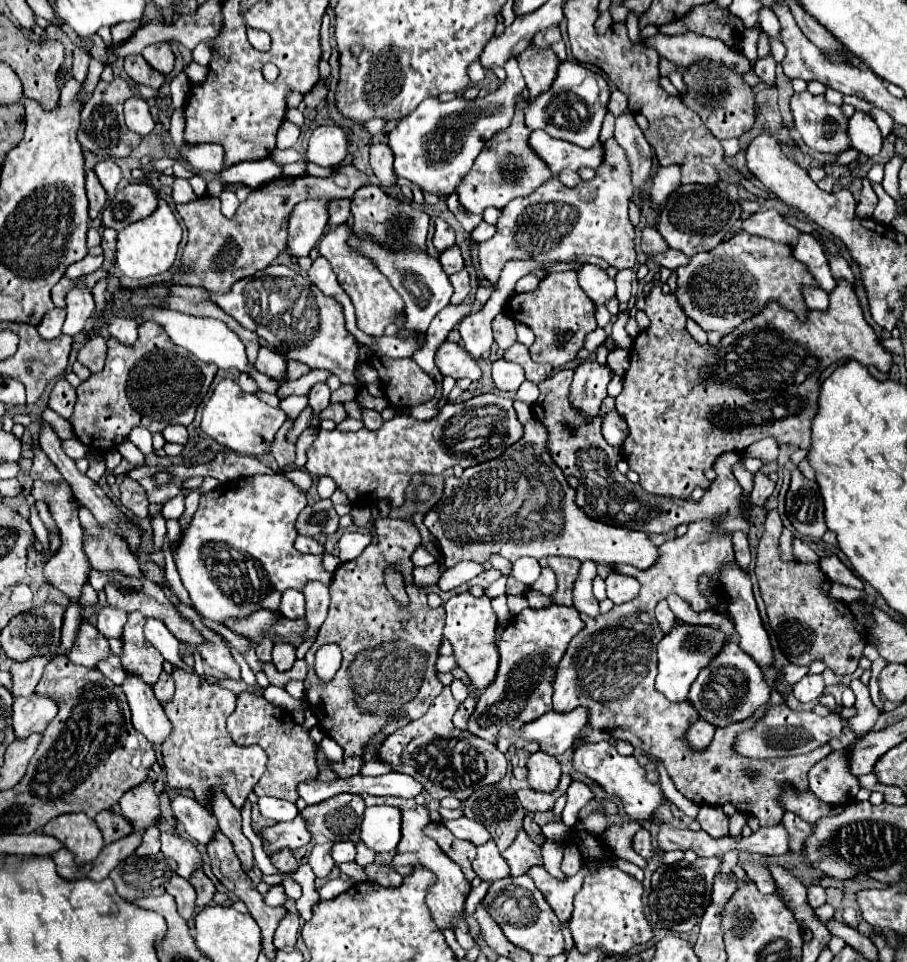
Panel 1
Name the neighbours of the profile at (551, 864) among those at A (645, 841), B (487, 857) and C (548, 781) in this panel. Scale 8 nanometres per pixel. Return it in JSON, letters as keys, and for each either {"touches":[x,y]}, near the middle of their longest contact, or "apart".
{"A":"apart","B":"apart","C":"apart"}

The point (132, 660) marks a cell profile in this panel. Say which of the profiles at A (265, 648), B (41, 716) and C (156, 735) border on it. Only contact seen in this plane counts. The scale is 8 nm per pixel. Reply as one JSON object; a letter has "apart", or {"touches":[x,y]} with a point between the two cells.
{"A":"apart","B":"apart","C":{"touches":[138,677]}}

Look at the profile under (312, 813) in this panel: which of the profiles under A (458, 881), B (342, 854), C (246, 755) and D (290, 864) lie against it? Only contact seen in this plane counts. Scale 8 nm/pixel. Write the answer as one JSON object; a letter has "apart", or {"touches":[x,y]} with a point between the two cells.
{"A":{"touches":[363,801]},"B":{"touches":[344,840]},"C":"apart","D":"apart"}

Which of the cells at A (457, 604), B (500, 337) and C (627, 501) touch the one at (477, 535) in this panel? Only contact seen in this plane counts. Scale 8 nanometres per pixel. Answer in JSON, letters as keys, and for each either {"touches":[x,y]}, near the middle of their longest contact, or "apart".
{"A":"apart","B":"apart","C":{"touches":[604,522]}}

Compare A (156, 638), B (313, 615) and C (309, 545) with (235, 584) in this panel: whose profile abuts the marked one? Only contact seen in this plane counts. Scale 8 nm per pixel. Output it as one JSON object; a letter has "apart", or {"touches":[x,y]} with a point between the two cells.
{"A":"apart","B":{"touches":[317,580]},"C":{"touches":[303,552]}}

